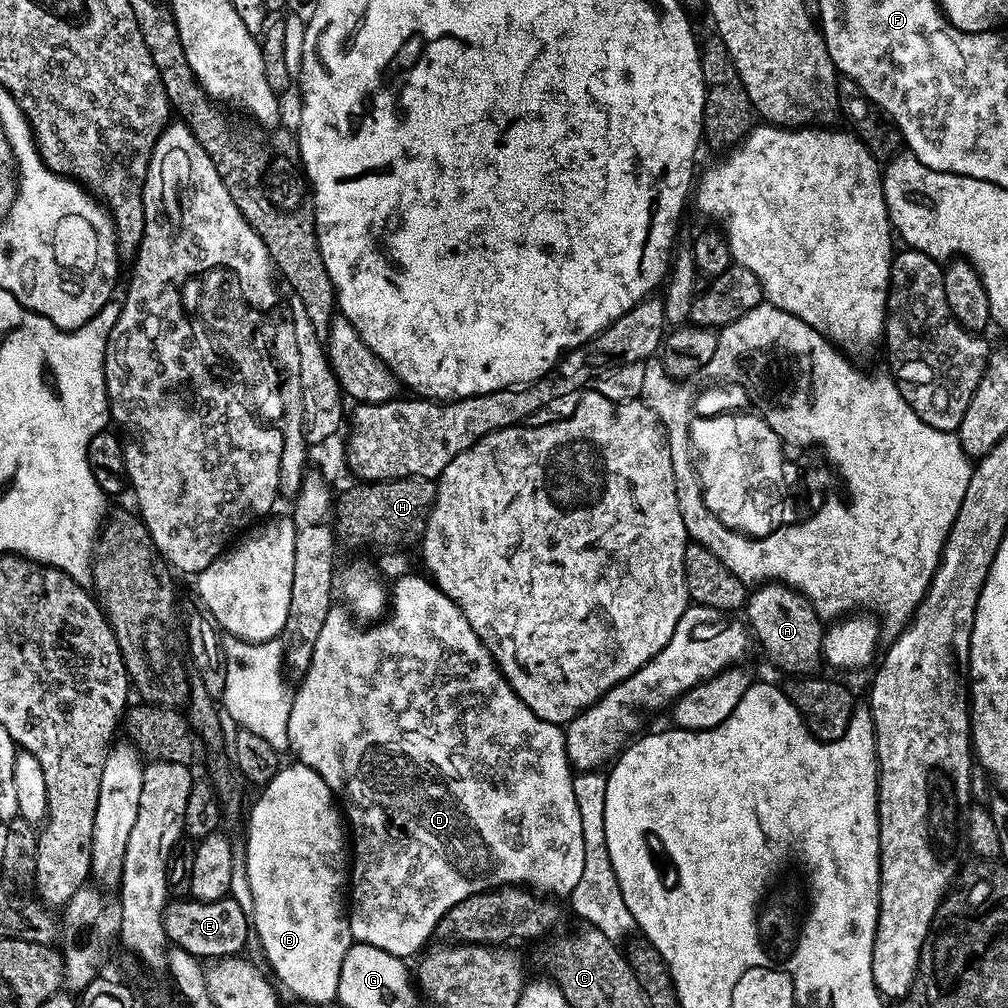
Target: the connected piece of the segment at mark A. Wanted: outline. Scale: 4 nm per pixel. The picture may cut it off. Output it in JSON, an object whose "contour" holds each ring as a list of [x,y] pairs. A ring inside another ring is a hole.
{"contour":[[[765,582],[753,587],[746,601],[746,624],[751,635],[760,639],[764,652],[784,674],[812,674],[822,664],[825,625],[803,592],[787,584]]]}

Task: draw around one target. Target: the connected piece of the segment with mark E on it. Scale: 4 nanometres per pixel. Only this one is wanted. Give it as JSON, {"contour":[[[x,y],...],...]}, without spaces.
{"contour":[[[172,898],[164,905],[164,935],[173,945],[184,948],[192,956],[205,958],[223,958],[243,953],[244,943],[250,940],[250,916],[245,905],[237,900],[193,900],[191,898]]]}

